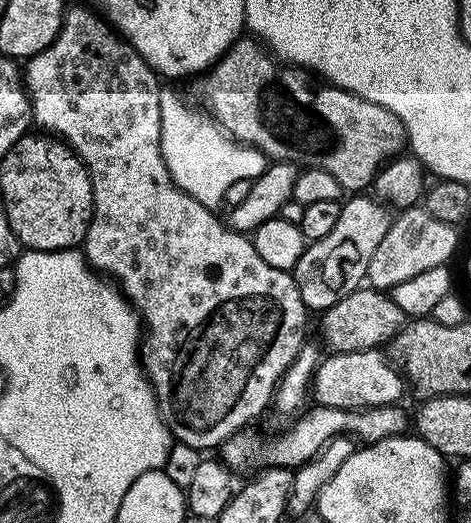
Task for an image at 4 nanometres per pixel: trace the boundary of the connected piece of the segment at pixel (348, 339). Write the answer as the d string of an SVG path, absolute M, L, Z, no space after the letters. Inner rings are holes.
M362 287L351 291L347 299L339 299L335 307L324 310L321 317L321 337L325 340L324 348L329 353L350 353L351 351L367 351L388 346L393 337L405 325L405 313L395 307L392 296L388 292Z

